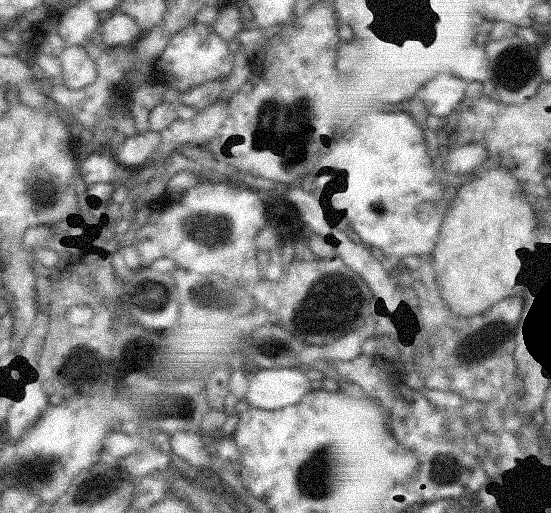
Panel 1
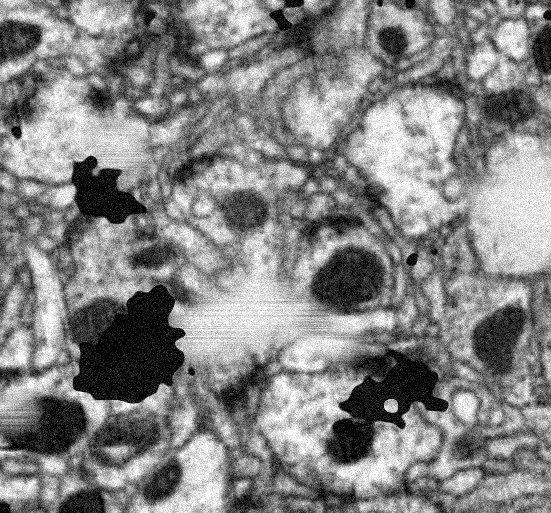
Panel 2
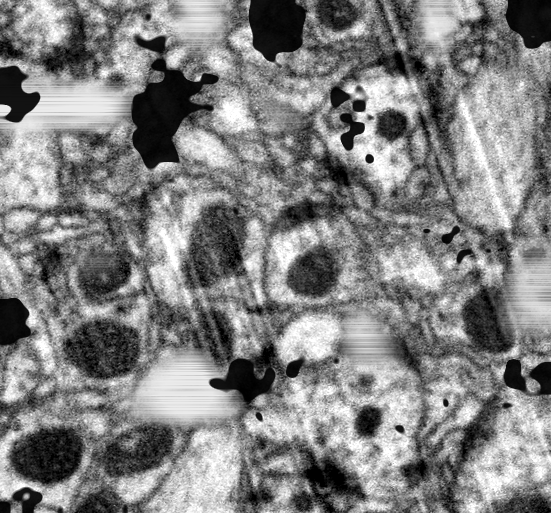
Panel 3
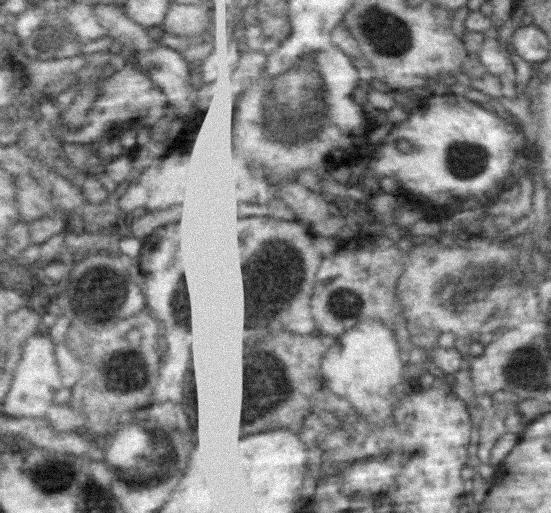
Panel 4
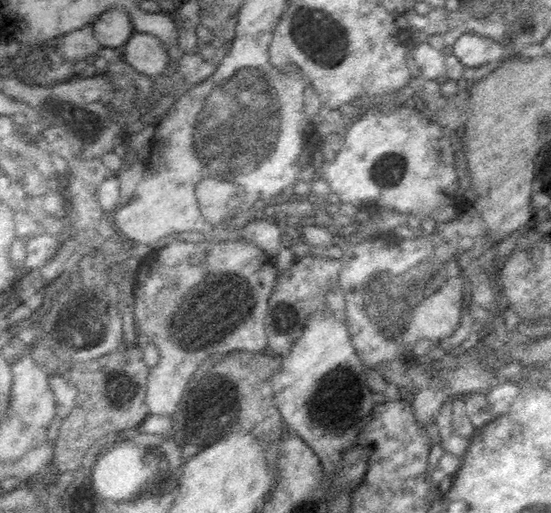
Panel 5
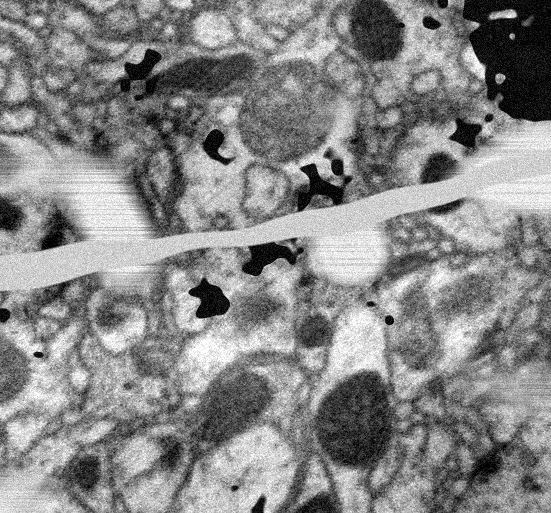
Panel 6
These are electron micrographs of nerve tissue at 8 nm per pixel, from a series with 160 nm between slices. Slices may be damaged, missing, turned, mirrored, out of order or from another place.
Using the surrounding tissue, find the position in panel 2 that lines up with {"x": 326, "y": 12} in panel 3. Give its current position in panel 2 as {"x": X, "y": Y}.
{"x": 381, "y": 29}

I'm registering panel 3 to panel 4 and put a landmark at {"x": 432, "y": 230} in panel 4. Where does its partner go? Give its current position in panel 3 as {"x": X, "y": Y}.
{"x": 362, "y": 198}

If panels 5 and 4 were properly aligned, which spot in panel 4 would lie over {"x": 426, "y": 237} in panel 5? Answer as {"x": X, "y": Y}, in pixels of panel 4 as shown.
{"x": 510, "y": 229}

